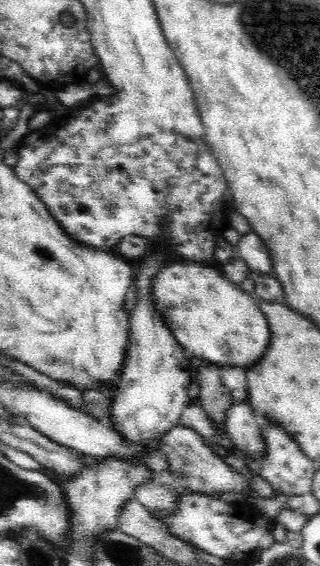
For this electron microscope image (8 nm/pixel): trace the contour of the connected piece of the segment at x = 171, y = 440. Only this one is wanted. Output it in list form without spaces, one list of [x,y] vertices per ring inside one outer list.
[[[178,424],[174,429],[168,430],[168,434],[164,434],[160,440],[154,441],[152,445],[168,459],[168,467],[174,480],[186,484],[192,491],[208,494],[229,492],[251,494],[248,481],[218,455],[214,455],[212,449],[204,442],[204,438],[192,428]]]

